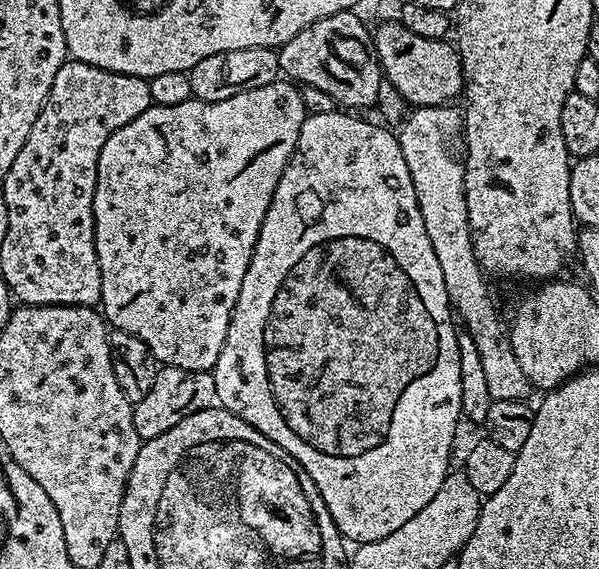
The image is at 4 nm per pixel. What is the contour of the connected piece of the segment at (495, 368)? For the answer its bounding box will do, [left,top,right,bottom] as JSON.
[397,104,533,402]

